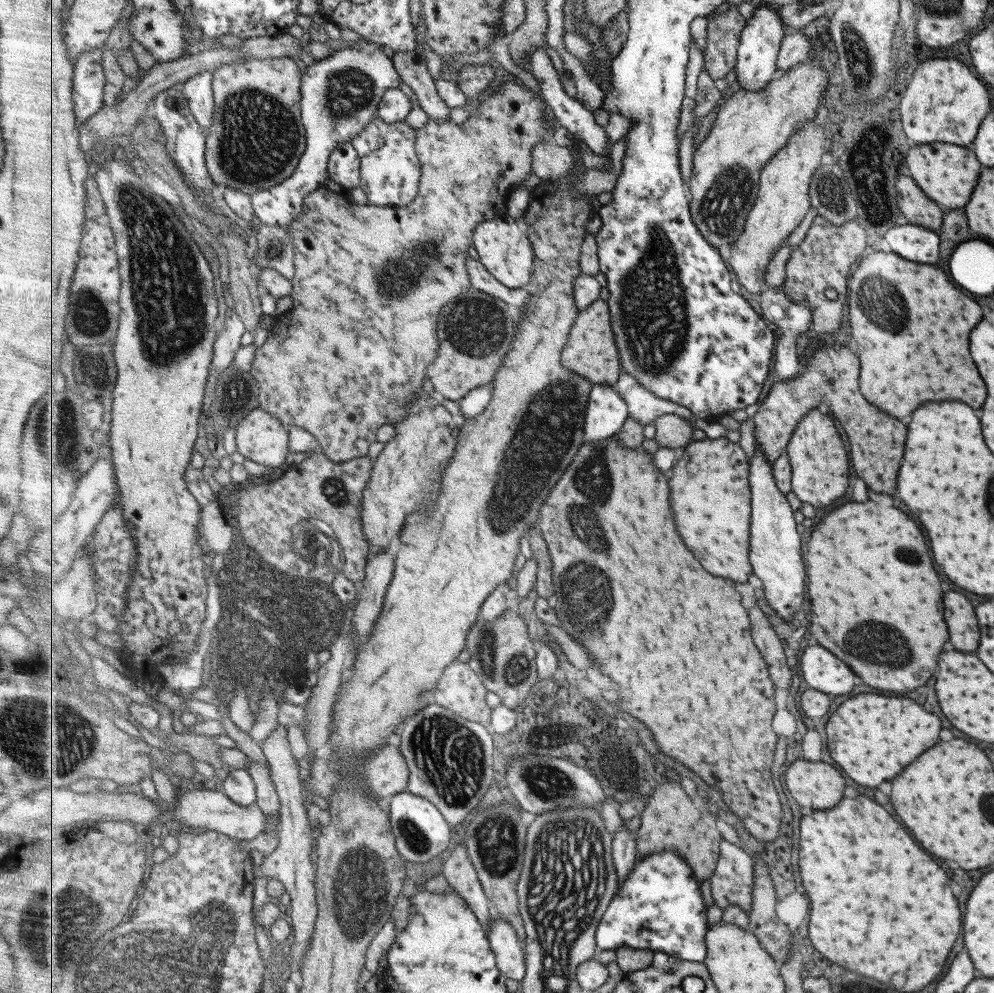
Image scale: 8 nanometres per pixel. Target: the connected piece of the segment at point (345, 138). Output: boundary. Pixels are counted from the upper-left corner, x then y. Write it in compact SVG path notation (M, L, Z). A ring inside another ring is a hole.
M367 39L353 44L342 44L341 47L333 46L333 52L323 59L316 62L307 60L303 63L300 103L308 138L306 151L292 177L273 189L263 190L252 195L252 206L262 223L270 226L290 227L297 221L300 214L304 212L305 199L330 179L328 167L332 154L340 148L341 144L351 142L352 138L368 128L375 119L373 116L375 116L375 112L378 112L381 101L384 100L384 94L392 88L399 88L402 81L402 76L397 70L394 60L383 52L382 45L371 43Z

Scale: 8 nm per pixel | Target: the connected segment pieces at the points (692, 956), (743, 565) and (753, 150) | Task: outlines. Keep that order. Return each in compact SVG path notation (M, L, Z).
M661 851L637 861L631 874L608 906L597 928L597 944L602 950L650 948L693 962L704 962L708 953L708 909L701 892L701 882L690 862L677 851Z
M726 437L717 440L705 438L701 441L693 441L680 451L673 472L675 472L675 476L673 476L673 510L677 510L677 526L681 526L681 534L685 534L685 542L689 542L689 548L693 550L693 554L697 554L697 558L701 558L701 564L713 576L731 578L735 582L747 582L749 576L755 573L750 558L752 553L752 483L750 482L751 460L747 456L747 452L739 444L732 442Z
M809 60L796 64L784 73L779 73L761 90L739 89L717 109L717 118L705 140L699 144L693 158L693 179L690 186L690 210L696 226L700 228L705 240L713 246L731 246L745 234L748 214L752 212L760 194L760 179L764 167L776 157L782 148L788 146L798 126L815 116L819 96L827 84L827 74L821 66L809 64Z

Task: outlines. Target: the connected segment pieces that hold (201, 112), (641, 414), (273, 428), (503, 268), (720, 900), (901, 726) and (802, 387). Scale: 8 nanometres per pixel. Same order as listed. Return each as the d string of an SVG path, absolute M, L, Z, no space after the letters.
M207 71L194 72L192 77L182 85L182 89L190 102L189 106L193 114L198 118L198 124L206 130L206 136L210 131L211 118L213 118L213 110L215 110L214 97L214 75Z
M623 373L615 386L628 404L630 417L635 417L643 424L654 423L664 414L678 414L685 418L694 416L689 409L679 403L661 398L655 391L633 378L632 374Z
M259 406L236 428L236 445L246 459L264 466L281 466L290 453L289 427Z
M509 214L482 223L475 230L473 240L474 246L480 254L480 261L505 286L521 288L534 284L536 250L532 244L532 240L527 236L526 230L522 229L517 224L517 220L513 220L513 217Z
M727 840L722 841L716 872L710 878L714 903L717 903L723 910L729 905L739 905L749 913L753 904L753 889L756 877L754 866L755 858L753 854L747 854L739 846L735 846Z
M857 694L845 700L825 724L827 734L827 752L835 760L835 764L845 770L845 774L861 786L879 786L883 780L891 780L899 774L913 758L917 758L925 748L937 742L939 734L939 718L935 714L925 712L919 704L909 698L885 698L877 694Z
M837 344L821 345L811 352L803 372L793 380L774 383L753 416L755 449L765 451L768 459L774 463L786 452L798 424L808 416L810 410L824 407L843 424L855 474L865 480L867 488L871 488L873 492L893 494L895 476L903 454L905 424L879 412L875 406L863 400L857 390L857 372L859 360L849 348Z

